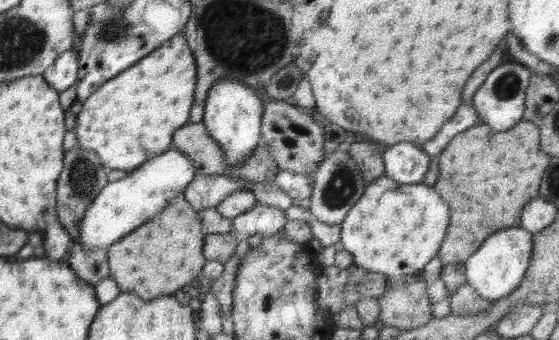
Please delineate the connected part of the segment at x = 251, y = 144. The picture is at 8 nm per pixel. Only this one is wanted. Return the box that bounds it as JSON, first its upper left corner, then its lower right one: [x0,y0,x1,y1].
[203,81,266,164]

